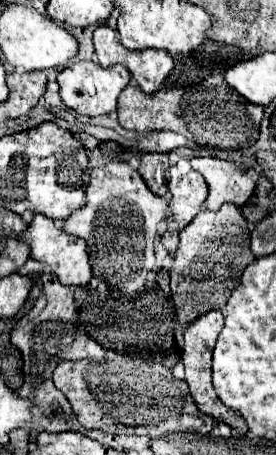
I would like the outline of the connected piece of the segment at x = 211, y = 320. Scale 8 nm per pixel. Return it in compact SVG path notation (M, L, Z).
M212 310L204 316L200 316L194 324L190 324L184 332L184 348L182 348L182 364L186 368L186 382L188 382L188 388L190 388L190 394L198 406L200 412L212 416L214 420L222 420L224 424L232 426L238 430L240 436L244 436L248 432L248 426L244 422L244 418L240 418L240 414L232 412L230 408L226 408L220 398L216 398L216 392L214 392L214 386L212 386L212 370L210 370L210 364L212 364L212 350L214 350L214 344L216 344L216 338L222 330L222 324L224 324L224 316L222 312L218 310Z

